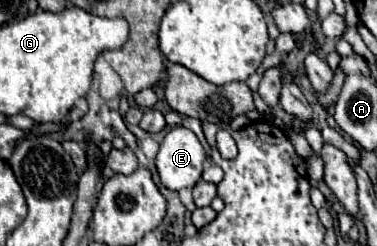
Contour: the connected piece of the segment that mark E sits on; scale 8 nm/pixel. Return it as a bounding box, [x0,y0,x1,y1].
[157,127,205,191]

